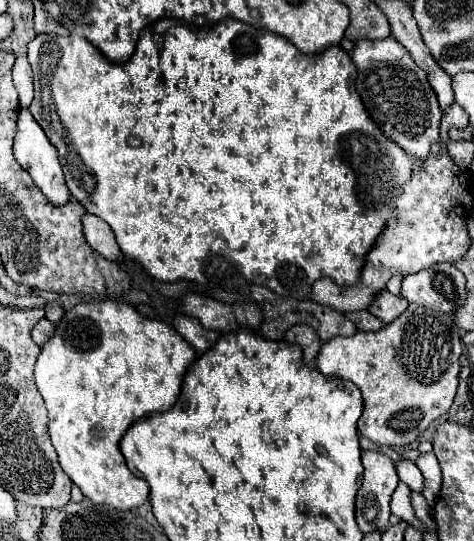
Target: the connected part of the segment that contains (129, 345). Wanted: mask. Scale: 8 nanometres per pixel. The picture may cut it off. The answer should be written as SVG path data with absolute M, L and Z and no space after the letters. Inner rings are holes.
M99 301L93 303L93 307L81 303L69 309L61 323L57 323L55 335L45 343L35 363L35 385L49 411L49 435L61 469L95 505L135 509L147 501L149 485L127 469L119 441L143 415L163 413L173 407L181 393L183 377L195 359L197 351L173 327L157 319L141 317L137 309L127 303Z

